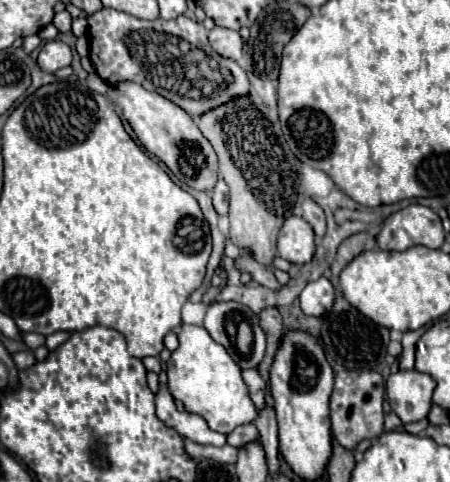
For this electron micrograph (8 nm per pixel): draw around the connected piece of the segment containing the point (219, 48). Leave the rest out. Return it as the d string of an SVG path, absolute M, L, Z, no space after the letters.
M214 26L208 34L210 38L210 46L224 58L232 58L232 60L240 60L242 58L242 40L240 34L228 28L220 28Z

